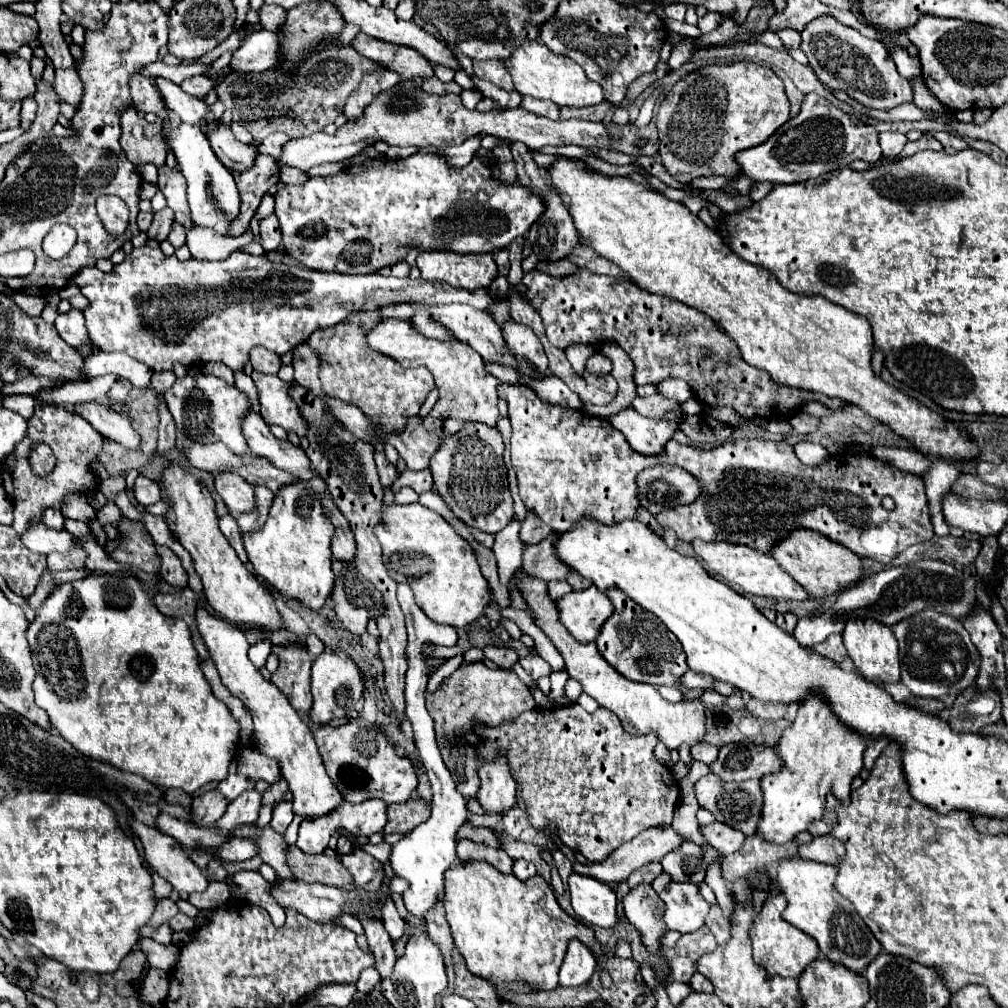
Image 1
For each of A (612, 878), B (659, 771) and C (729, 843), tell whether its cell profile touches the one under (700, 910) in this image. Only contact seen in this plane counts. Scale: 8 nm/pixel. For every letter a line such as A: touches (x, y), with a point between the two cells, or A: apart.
A: apart
B: apart
C: apart

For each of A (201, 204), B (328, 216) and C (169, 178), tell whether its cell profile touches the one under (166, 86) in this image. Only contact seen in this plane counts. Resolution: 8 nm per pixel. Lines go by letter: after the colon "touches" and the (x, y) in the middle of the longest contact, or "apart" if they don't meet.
A: touches (192, 123)
B: apart
C: apart

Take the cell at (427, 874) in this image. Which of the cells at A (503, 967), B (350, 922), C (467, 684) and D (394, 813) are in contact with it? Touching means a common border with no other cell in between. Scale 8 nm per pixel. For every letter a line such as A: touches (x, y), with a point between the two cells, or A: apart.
A: touches (443, 876)
B: apart
C: touches (439, 749)
D: touches (422, 822)

